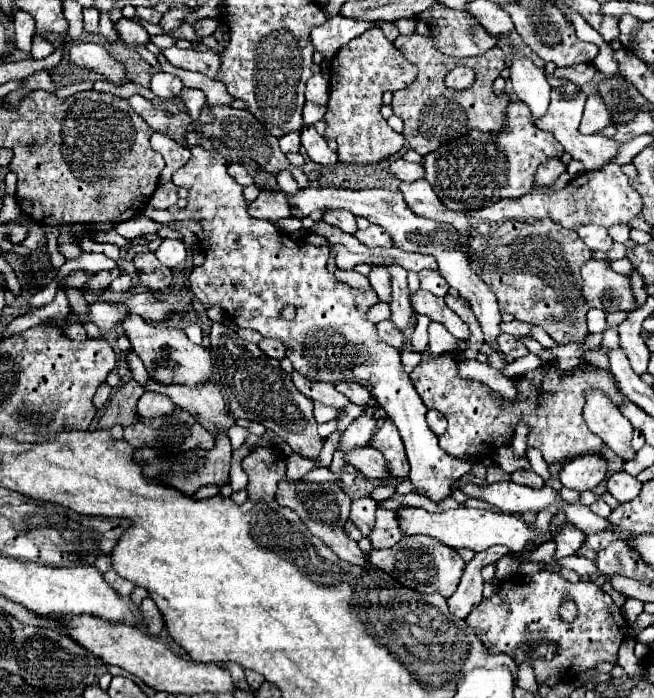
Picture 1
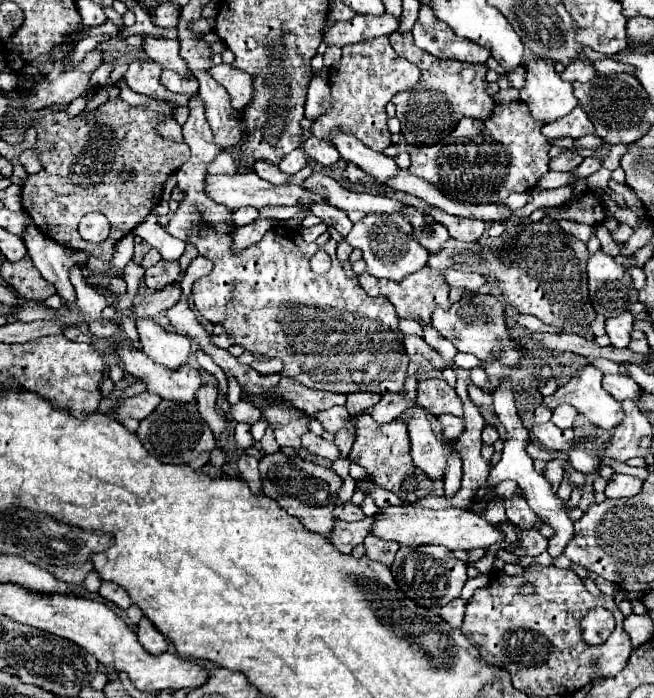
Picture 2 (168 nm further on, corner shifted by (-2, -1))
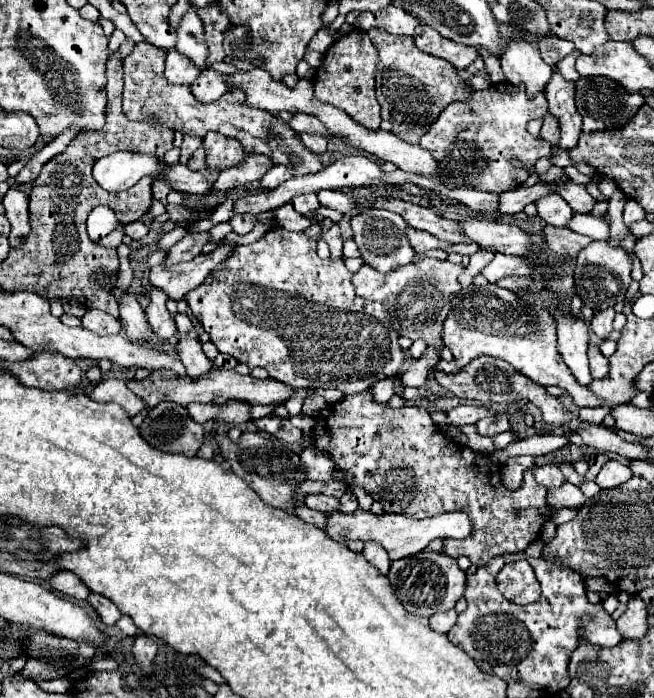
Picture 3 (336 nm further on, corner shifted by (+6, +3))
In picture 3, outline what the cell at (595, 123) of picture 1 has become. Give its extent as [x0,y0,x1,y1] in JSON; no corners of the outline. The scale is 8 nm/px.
[541,114,559,146]

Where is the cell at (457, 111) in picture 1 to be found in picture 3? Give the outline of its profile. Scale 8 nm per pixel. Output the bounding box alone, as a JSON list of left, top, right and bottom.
[367,28,473,126]

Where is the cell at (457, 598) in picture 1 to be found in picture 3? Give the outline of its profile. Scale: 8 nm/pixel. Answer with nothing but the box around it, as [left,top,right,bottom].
[429,608,457,632]

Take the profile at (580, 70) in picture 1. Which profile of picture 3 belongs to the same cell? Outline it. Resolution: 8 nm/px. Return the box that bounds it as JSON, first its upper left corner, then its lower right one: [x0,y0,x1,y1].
[555,52,581,82]

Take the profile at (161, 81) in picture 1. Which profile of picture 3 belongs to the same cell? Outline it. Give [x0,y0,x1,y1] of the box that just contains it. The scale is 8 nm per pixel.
[165,50,201,86]

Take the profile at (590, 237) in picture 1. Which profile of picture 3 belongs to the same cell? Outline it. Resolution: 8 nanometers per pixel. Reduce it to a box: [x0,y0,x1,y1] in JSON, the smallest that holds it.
[537,194,573,228]

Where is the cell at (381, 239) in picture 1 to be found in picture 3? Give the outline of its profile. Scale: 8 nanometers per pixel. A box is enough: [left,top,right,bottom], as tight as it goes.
[351,208,415,274]

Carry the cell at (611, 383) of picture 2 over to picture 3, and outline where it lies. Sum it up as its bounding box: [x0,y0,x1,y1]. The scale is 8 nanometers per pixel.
[589,346,609,380]

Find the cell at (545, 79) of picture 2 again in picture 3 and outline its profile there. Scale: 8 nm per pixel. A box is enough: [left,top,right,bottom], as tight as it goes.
[501,42,553,96]

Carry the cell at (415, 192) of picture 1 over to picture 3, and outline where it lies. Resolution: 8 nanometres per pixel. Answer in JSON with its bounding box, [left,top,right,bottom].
[459,220,529,256]

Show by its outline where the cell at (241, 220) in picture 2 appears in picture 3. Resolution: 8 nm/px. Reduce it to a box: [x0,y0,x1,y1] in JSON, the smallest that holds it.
[229,214,255,234]

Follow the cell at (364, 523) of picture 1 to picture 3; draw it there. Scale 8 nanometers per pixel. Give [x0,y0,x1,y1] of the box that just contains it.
[305,494,341,514]

